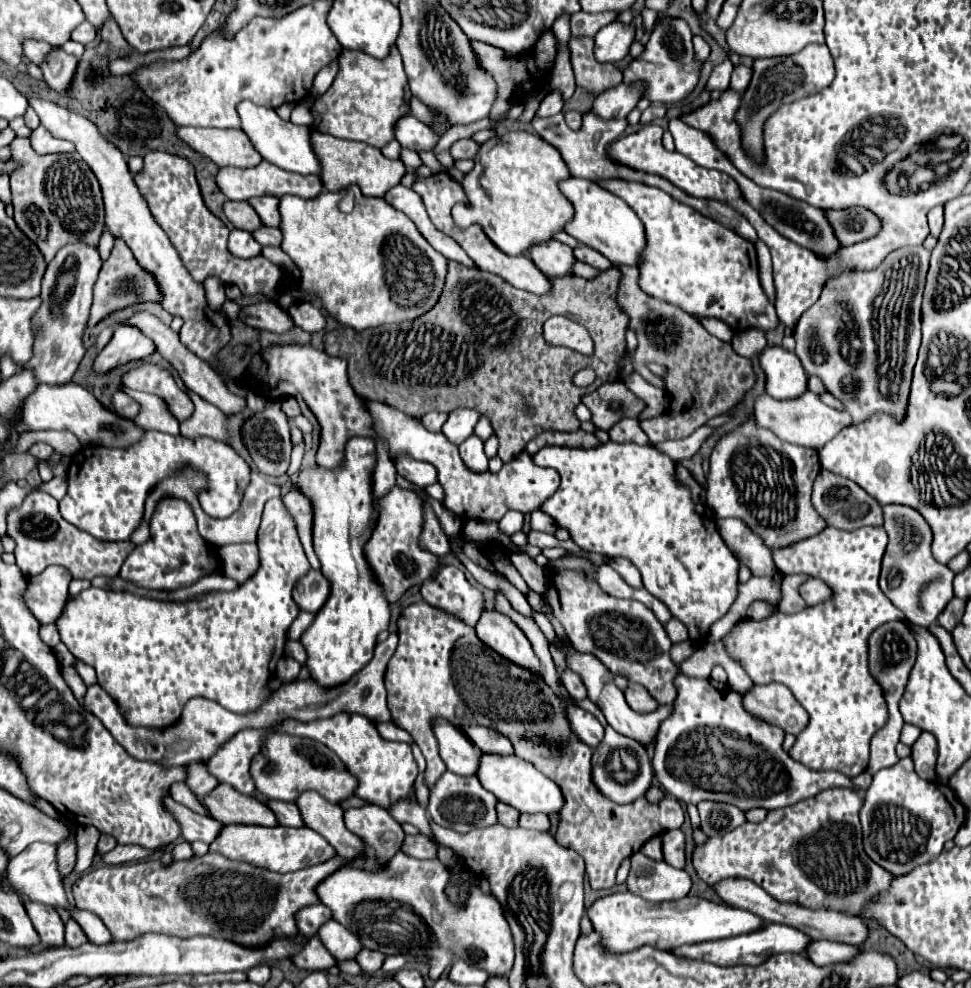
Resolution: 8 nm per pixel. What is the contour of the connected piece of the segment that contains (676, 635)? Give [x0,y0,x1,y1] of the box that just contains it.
[665,617,689,644]

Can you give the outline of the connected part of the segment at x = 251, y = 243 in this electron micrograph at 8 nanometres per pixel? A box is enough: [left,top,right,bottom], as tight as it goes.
[229,230,261,258]

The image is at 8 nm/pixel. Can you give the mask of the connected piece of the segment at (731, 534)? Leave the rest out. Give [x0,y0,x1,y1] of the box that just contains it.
[717,518,775,576]

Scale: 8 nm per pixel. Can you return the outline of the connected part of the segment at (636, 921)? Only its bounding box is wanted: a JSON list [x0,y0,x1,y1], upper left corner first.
[587,892,765,954]

